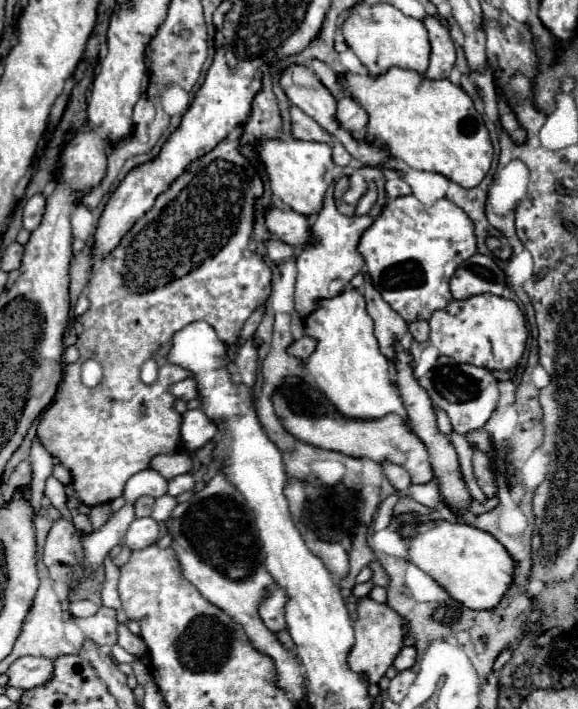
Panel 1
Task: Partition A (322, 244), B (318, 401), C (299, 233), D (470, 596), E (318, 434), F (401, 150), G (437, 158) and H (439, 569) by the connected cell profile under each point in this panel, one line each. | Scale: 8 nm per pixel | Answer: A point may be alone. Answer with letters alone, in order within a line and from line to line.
A
B E
C
D H
F G

